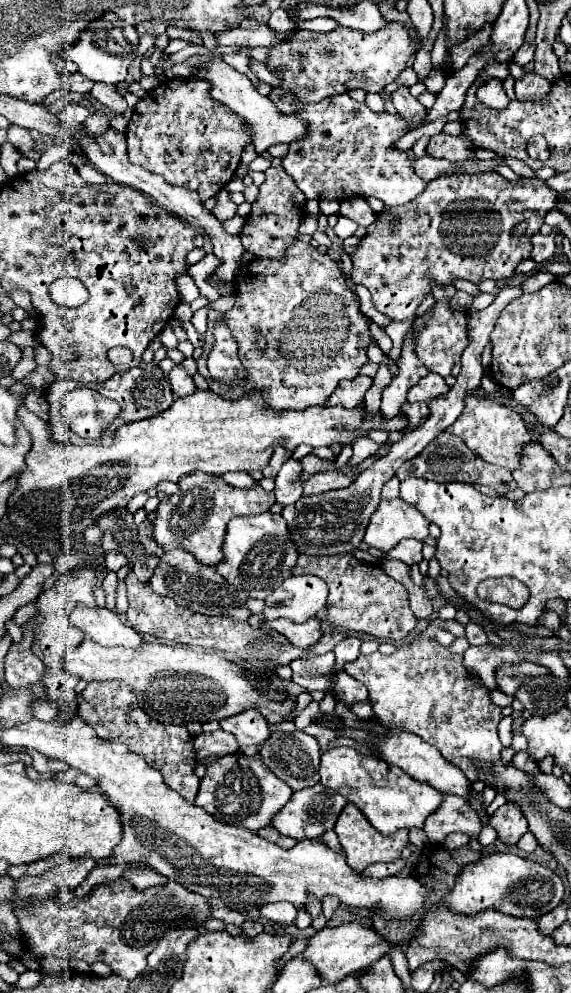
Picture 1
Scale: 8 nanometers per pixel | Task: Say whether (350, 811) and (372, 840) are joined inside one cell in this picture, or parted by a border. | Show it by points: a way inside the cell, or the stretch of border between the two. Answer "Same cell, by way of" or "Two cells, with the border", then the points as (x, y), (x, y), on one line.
Same cell, by way of (354, 828)

